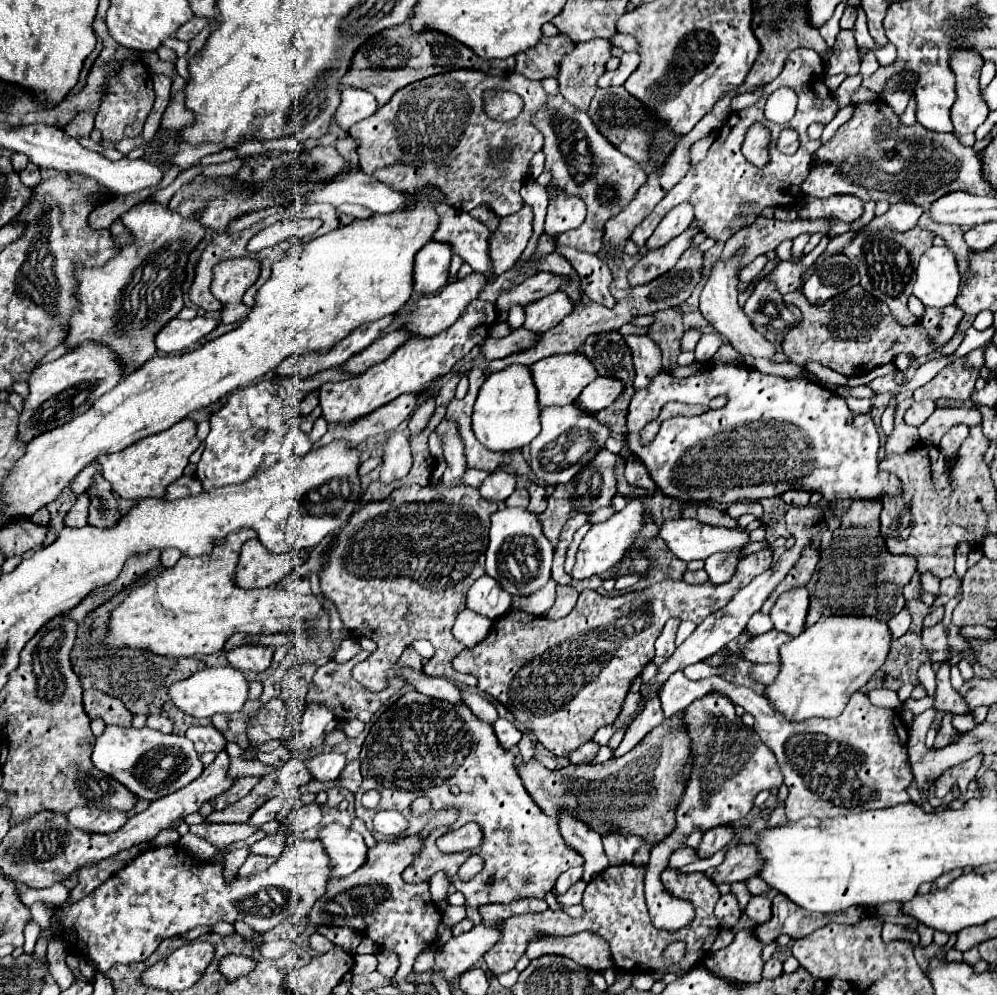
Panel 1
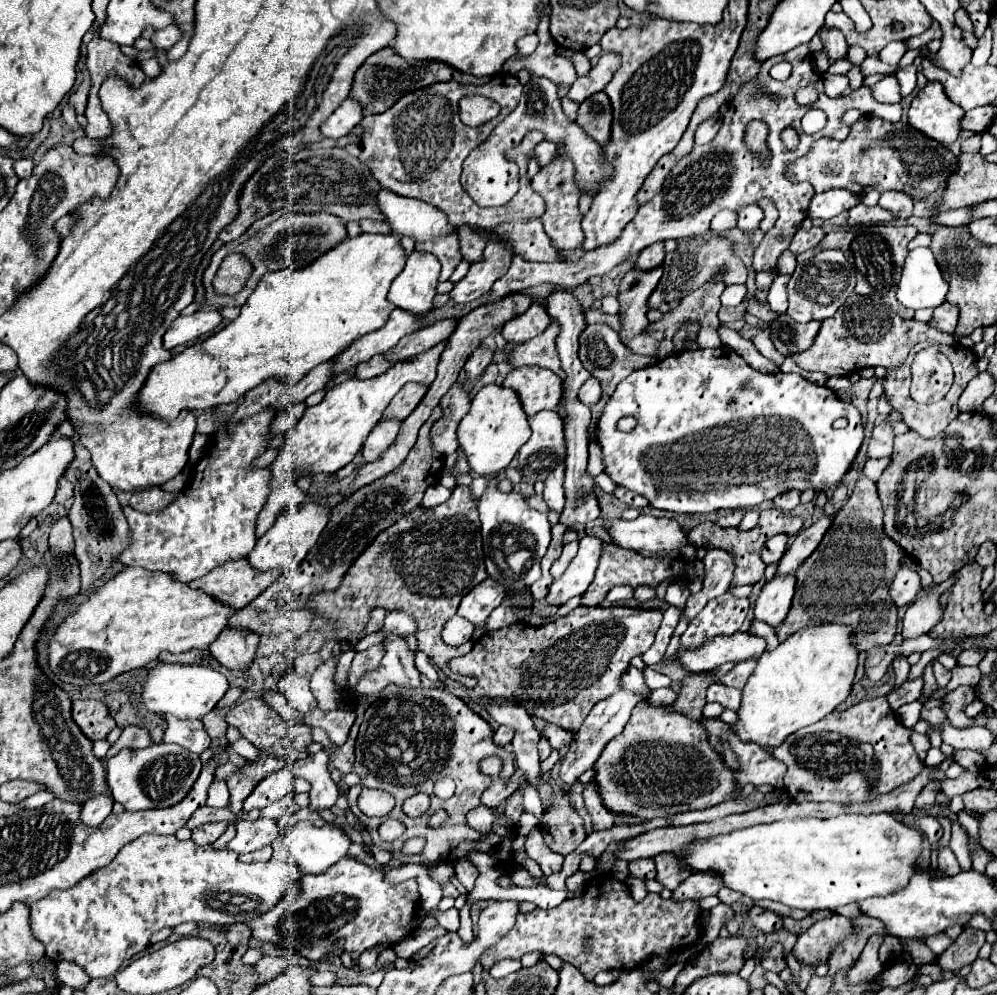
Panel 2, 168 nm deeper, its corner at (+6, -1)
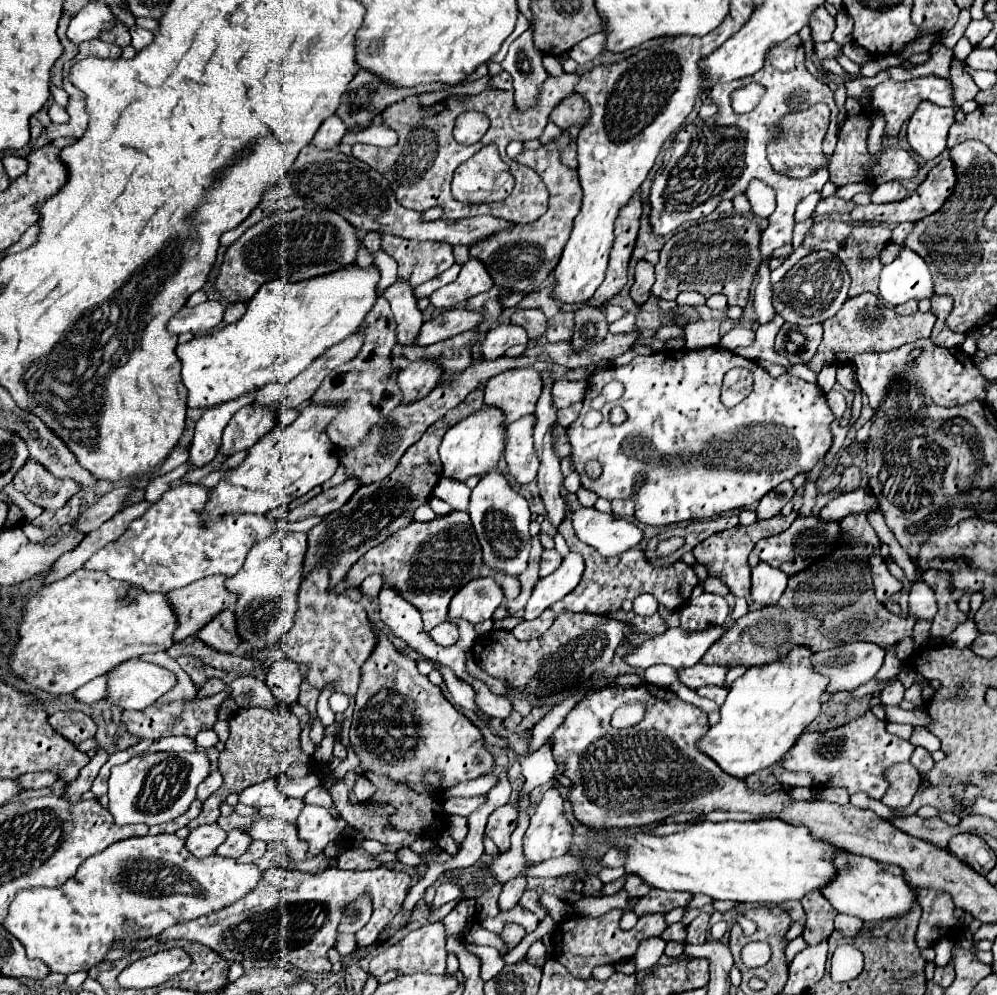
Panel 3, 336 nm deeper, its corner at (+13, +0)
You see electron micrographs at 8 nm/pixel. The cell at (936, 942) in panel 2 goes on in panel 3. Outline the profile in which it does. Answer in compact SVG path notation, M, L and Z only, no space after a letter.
M941 938L941 940L937 940L937 942L933 944L935 954L937 954L937 956L935 956L935 964L937 964L937 966L945 966L945 964L949 962L953 944L955 944L953 938Z

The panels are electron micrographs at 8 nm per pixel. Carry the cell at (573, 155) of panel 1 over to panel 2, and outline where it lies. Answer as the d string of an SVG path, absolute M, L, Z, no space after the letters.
M530 71L530 81L522 89L522 99L518 107L490 133L480 147L476 147L466 157L462 165L462 177L460 177L462 187L474 199L476 205L498 207L505 205L514 197L519 189L519 168L515 163L509 162L503 153L518 146L532 129L542 131L548 141L566 147L566 155L574 161L576 167L576 183L582 191L594 195L600 187L600 179L606 179L612 173L612 167L608 167L608 163L604 163L604 157L600 155L600 145L592 143L592 139L588 139L588 135L584 135L584 131L580 131L576 123L570 123L562 113L560 99L556 95L556 83L538 77Z

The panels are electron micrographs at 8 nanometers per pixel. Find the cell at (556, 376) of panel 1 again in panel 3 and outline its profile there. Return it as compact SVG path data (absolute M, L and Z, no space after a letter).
M515 368L501 372L485 384L485 404L505 412L507 422L515 422L525 414L533 414L541 396L541 376L533 368Z

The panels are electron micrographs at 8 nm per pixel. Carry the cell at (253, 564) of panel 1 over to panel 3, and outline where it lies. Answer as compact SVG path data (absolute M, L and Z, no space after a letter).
M213 574L167 594L179 616L179 626L173 634L175 642L197 634L217 616L217 612L235 606L237 594L225 588L225 580L227 576Z

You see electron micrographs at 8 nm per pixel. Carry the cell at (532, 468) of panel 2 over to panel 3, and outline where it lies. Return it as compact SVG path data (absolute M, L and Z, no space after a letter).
M529 414L509 424L509 430L507 430L505 460L507 460L509 474L519 484L529 484L539 470L539 458L533 446L535 424L537 424L535 414Z

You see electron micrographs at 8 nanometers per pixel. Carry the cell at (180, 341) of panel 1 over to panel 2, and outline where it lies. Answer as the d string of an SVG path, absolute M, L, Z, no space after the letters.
M200 309L192 315L180 315L172 325L170 329L166 331L164 335L164 345L168 349L174 349L182 343L190 343L190 341L196 341L198 337L214 331L222 321L222 315L218 309Z

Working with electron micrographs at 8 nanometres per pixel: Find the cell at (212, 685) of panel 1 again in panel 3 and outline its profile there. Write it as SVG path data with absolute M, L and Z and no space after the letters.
M133 658L109 672L109 700L123 710L145 710L175 682L177 676L171 670Z

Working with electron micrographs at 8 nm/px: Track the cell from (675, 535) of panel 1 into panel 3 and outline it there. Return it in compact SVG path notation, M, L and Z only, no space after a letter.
M595 508L573 510L573 528L577 538L593 546L601 556L623 554L639 546L645 538L643 530L635 522Z

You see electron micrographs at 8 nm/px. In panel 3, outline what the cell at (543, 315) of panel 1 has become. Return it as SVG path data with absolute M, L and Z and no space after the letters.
M501 324L495 330L487 332L487 338L481 346L481 354L487 360L499 358L505 354L505 350L513 344L527 344L527 336L525 336L525 328L515 326L515 324Z

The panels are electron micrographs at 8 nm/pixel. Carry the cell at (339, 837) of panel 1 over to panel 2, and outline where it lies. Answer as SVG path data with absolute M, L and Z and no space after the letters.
M310 819L310 821L288 821L282 829L282 843L288 847L292 861L302 869L302 873L320 873L326 871L328 867L332 867L332 863L340 861L346 857L352 841L348 839L348 835L326 823L324 819Z

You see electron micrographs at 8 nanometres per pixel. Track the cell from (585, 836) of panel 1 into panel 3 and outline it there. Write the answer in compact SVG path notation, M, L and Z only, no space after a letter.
M435 664L435 666L441 670L443 682L447 684L447 688L449 688L455 704L461 706L461 708L465 708L465 710L479 712L479 706L477 706L477 702L475 702L475 690L473 690L467 682L459 680L459 678L453 674L453 670L449 670L449 668L445 668L445 666L439 666L439 664Z

